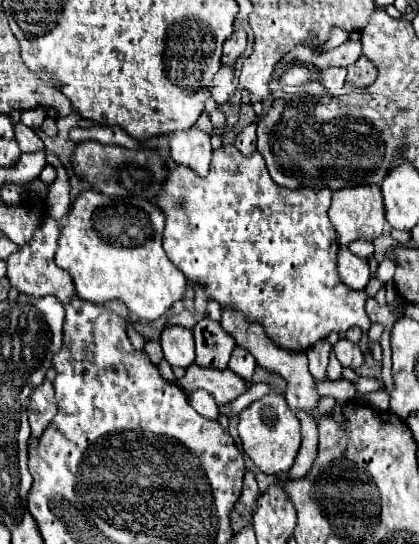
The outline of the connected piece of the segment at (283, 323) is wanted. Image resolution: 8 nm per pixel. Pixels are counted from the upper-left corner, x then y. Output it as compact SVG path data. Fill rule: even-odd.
M222 145L220 149L216 149L212 153L212 163L210 163L210 173L206 177L198 177L192 169L188 167L182 167L178 163L174 163L172 159L166 161L166 165L170 167L170 173L166 175L166 181L162 183L162 189L152 197L152 203L156 207L160 207L166 215L166 227L164 227L164 239L162 239L162 245L164 245L164 251L168 255L168 259L184 273L186 281L190 285L202 285L206 289L206 297L220 303L220 307L230 307L230 309L238 309L246 315L246 319L250 319L252 323L260 323L266 331L266 335L272 339L272 343L276 343L278 347L286 349L286 351L294 351L294 353L302 353L302 351L308 351L316 341L328 337L332 331L336 333L346 333L350 327L358 325L364 333L370 329L370 319L366 315L366 291L354 291L350 287L346 287L340 277L338 277L338 271L336 271L336 253L338 253L338 239L336 239L336 233L334 233L334 227L330 225L330 219L328 219L328 207L330 207L330 195L332 191L330 189L284 189L280 185L276 185L270 175L268 175L268 169L266 169L266 163L264 163L264 157L256 151L252 157L242 157L242 153L234 147L234 145Z

